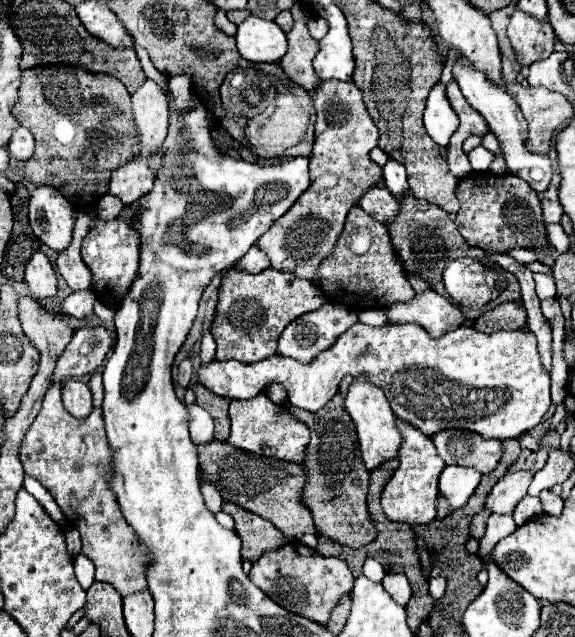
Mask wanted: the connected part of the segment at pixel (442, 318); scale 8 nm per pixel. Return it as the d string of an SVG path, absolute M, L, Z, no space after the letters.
M425 290L421 294L415 294L413 300L387 306L385 314L389 316L389 322L419 324L433 338L459 328L465 320L461 310L447 298L439 296L435 290Z

